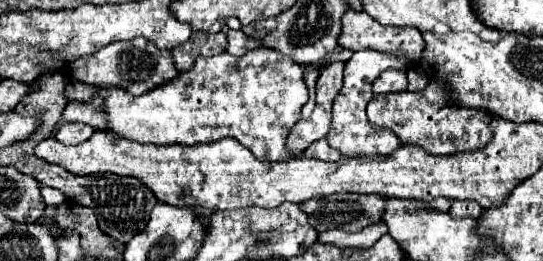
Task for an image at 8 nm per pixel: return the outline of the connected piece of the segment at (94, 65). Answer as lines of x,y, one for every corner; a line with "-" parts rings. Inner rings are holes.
134,38
134,40
126,40
126,42
108,44
108,46
100,48
92,56
82,56
82,58
74,60
70,64
70,74
76,80
84,82
84,84
104,86
104,88
118,86
118,88
122,88
122,90
138,96
138,94
144,94
146,90
154,90
156,86
160,86
160,84
176,78
178,70
174,68
170,50
160,50
150,40

